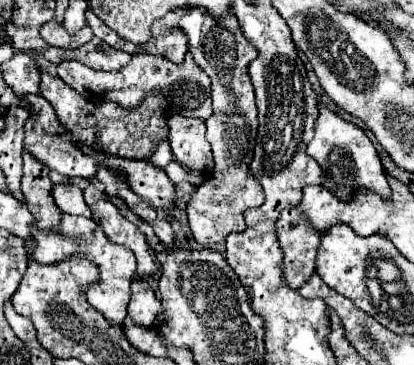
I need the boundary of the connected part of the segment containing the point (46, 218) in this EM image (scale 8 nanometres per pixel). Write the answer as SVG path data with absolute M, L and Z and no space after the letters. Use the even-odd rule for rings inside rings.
M23 151L23 185L21 191L25 195L29 211L39 219L39 227L55 227L61 219L61 211L51 197L51 169L43 167L31 153Z

